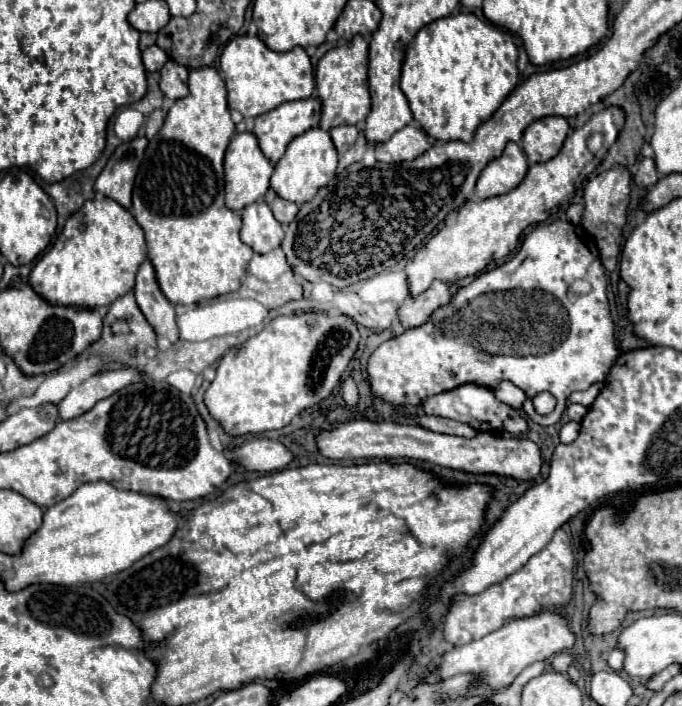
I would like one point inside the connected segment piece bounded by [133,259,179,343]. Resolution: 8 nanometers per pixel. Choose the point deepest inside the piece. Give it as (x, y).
(160, 313)

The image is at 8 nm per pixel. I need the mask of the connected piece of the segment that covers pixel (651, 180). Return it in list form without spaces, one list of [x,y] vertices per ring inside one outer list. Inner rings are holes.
[[[641,159],[637,163],[637,171],[633,175],[633,181],[637,187],[651,187],[659,181],[659,173],[657,173],[657,167],[655,167],[655,161],[653,159]]]

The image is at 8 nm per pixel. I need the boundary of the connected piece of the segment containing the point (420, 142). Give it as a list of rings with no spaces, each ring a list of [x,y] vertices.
[[[407,125],[401,131],[397,131],[389,141],[379,143],[375,147],[375,155],[377,155],[377,161],[383,161],[383,163],[401,163],[401,161],[417,159],[429,147],[431,143],[425,131],[413,125]]]

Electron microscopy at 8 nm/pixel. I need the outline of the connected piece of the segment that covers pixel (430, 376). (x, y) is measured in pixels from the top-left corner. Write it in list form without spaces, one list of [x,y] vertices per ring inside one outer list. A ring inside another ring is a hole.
[[[551,221],[551,223],[541,223],[537,225],[523,241],[521,249],[517,251],[517,255],[507,261],[505,265],[501,267],[495,267],[483,275],[479,275],[471,285],[463,287],[457,291],[457,295],[453,297],[451,305],[445,305],[441,309],[437,309],[431,319],[427,323],[423,323],[421,327],[415,327],[415,329],[409,329],[405,331],[403,335],[397,335],[393,337],[391,341],[385,341],[383,345],[379,345],[375,349],[375,353],[369,357],[369,383],[371,383],[371,391],[373,395],[381,397],[383,401],[391,403],[391,405],[421,405],[423,399],[431,397],[431,395],[437,395],[437,393],[443,393],[443,391],[449,391],[449,389],[455,389],[463,383],[475,383],[475,385],[483,385],[483,387],[495,387],[499,381],[507,379],[511,381],[513,385],[517,385],[519,389],[525,391],[527,399],[523,403],[523,411],[539,425],[547,427],[547,425],[555,425],[559,419],[561,419],[561,413],[565,409],[565,401],[567,397],[573,393],[573,391],[585,391],[589,389],[593,383],[603,383],[605,377],[607,377],[607,371],[611,369],[611,365],[615,363],[615,359],[619,357],[619,349],[615,347],[615,337],[613,337],[613,319],[611,319],[611,309],[609,309],[609,299],[607,299],[607,277],[605,277],[605,269],[603,269],[603,263],[599,259],[599,251],[593,243],[593,239],[579,227],[579,225],[573,225],[569,221]],[[541,391],[549,391],[555,399],[557,399],[557,405],[553,409],[553,413],[541,417],[535,413],[533,409],[533,403],[531,399],[541,393]]]

